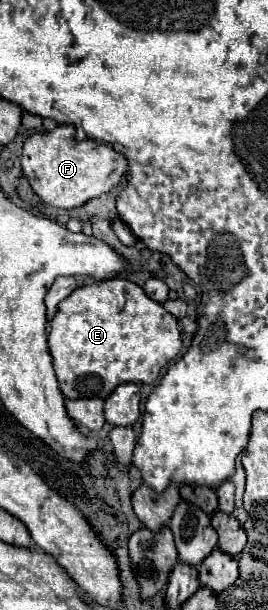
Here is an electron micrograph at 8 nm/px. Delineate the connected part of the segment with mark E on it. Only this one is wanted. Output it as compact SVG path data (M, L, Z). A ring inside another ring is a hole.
M116 277L76 287L76 291L72 291L72 295L64 299L64 303L60 303L54 319L50 321L48 345L54 357L54 371L64 397L106 399L122 383L154 383L160 371L180 351L182 337L178 331L178 321L172 319L162 303L148 299L142 287L138 287L130 279Z

